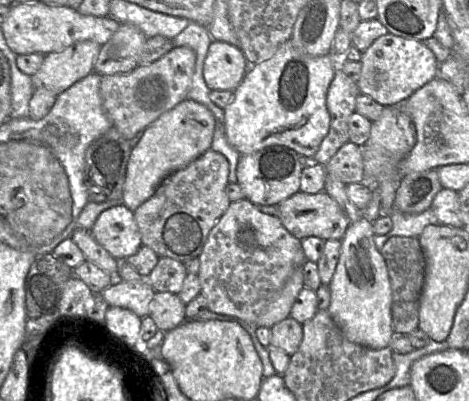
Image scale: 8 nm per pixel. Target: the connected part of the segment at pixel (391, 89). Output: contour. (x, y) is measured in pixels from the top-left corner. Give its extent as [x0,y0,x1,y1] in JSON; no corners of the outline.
[357,33,439,107]

